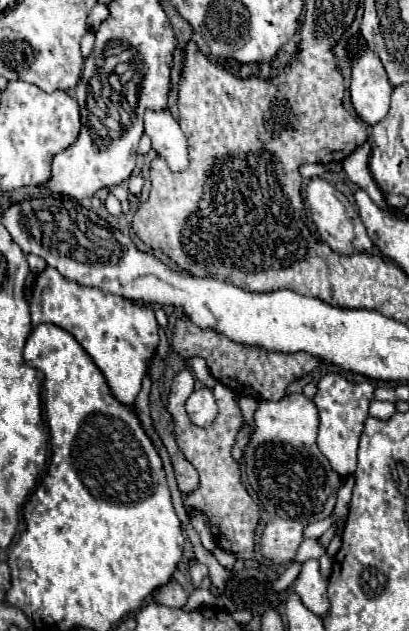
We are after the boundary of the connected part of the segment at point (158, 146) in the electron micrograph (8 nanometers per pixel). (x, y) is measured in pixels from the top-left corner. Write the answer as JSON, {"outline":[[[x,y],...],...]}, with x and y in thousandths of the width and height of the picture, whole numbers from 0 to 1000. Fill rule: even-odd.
{"outline":[[[362,173],[352,182],[352,208],[372,220],[372,236],[406,252],[421,271],[450,271],[460,265],[455,217],[411,173]]]}

